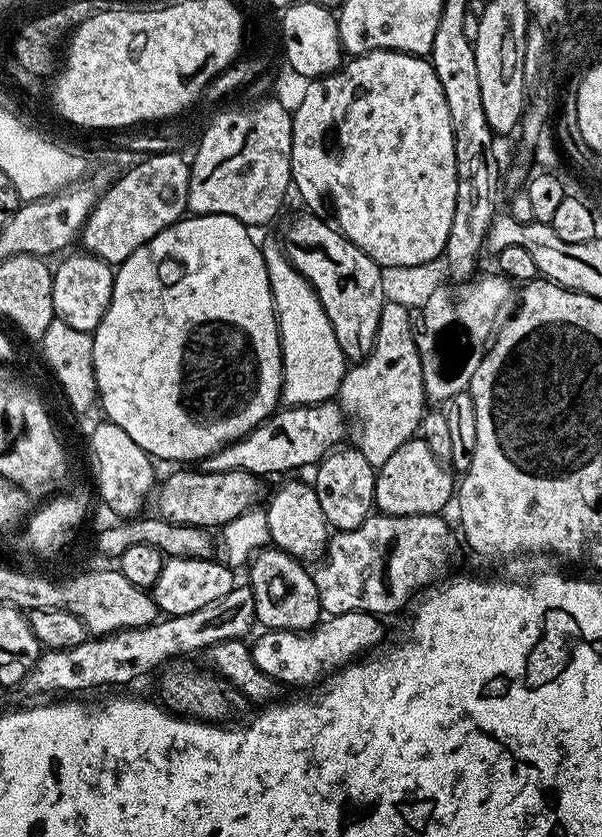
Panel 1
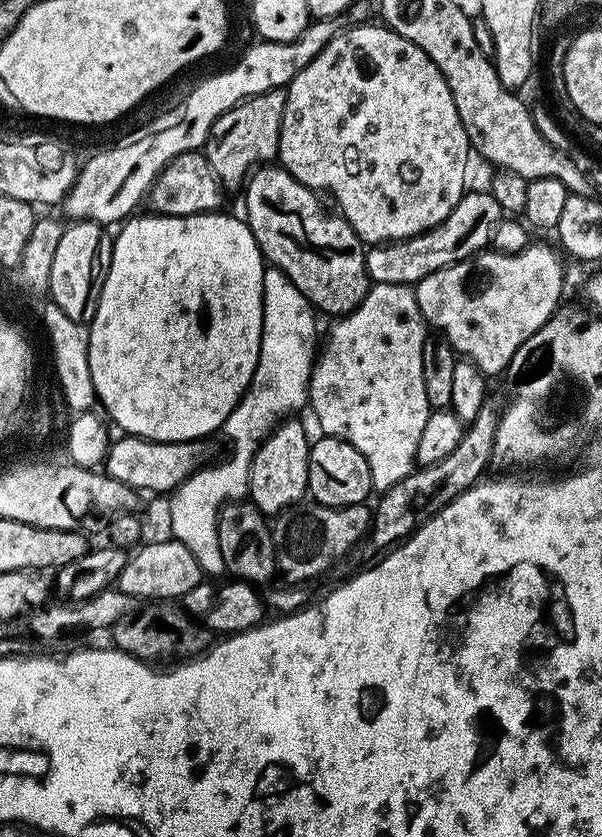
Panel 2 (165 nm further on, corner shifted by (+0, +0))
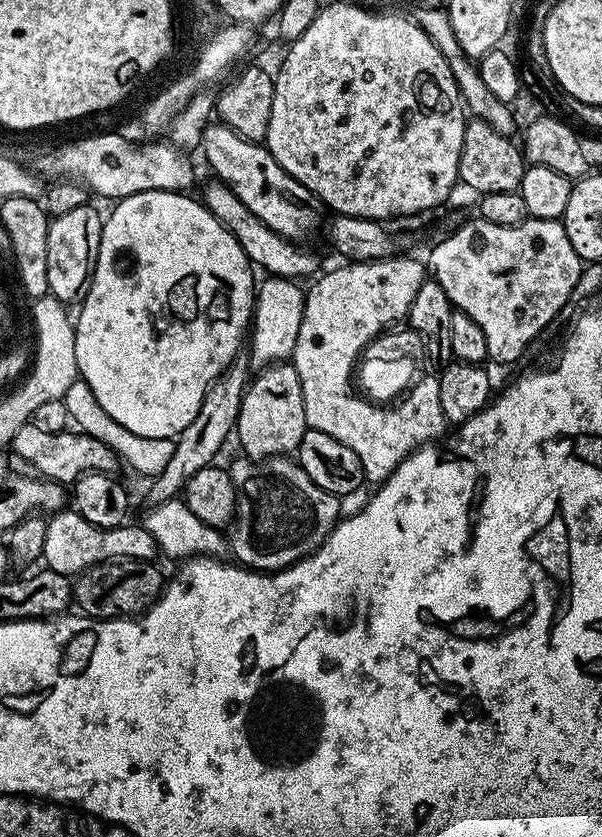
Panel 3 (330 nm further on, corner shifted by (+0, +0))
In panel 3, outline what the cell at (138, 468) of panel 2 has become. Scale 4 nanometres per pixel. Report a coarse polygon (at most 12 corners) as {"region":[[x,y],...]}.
{"region":[[31,422],[11,451],[33,473],[65,486],[87,472],[115,473],[118,457],[79,430]]}

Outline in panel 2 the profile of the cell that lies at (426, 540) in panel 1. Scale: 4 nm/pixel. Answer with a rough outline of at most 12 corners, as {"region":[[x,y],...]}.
{"region":[[367,503],[285,508],[271,521],[276,566],[307,582],[369,531]]}

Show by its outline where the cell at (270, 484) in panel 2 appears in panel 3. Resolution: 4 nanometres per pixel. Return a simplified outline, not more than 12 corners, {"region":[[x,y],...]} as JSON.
{"region":[[290,362],[251,377],[234,429],[255,462],[286,456],[308,431]]}

